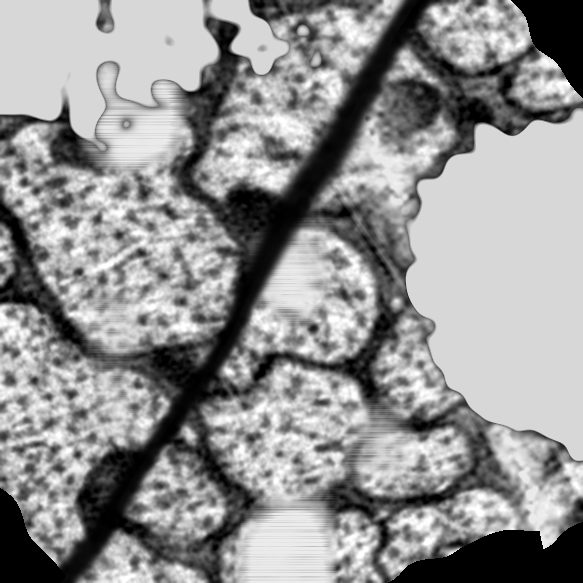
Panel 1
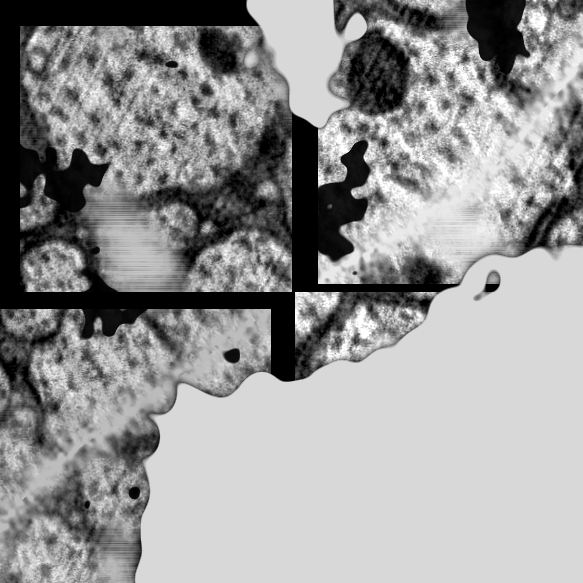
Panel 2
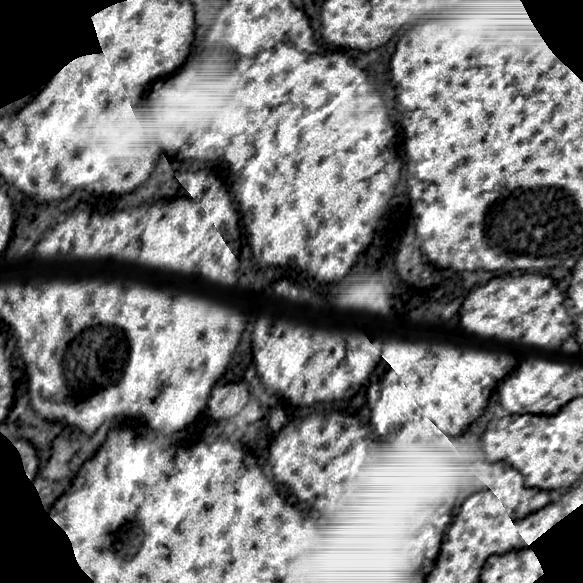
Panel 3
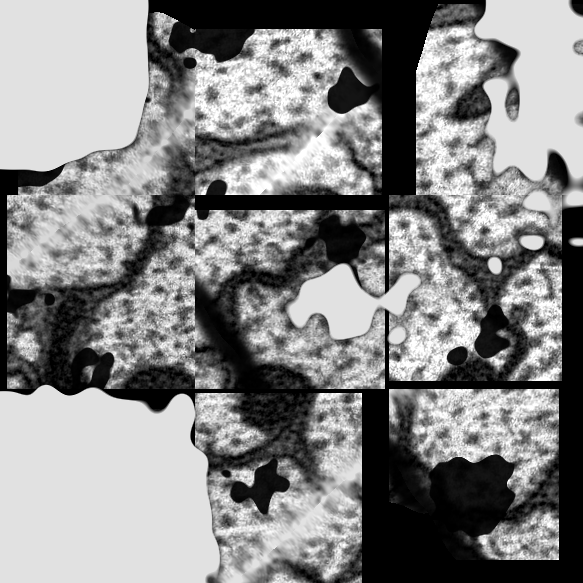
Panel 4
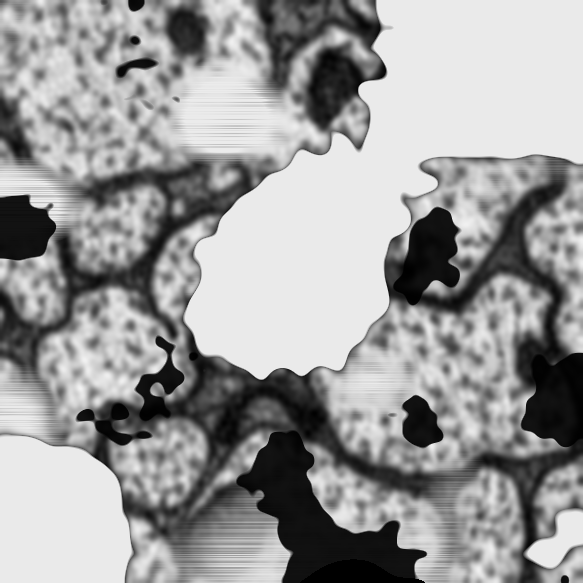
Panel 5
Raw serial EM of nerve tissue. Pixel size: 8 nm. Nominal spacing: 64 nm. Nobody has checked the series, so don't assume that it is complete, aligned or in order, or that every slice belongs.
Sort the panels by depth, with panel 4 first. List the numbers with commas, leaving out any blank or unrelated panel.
4, 1, 2, 5, 3

